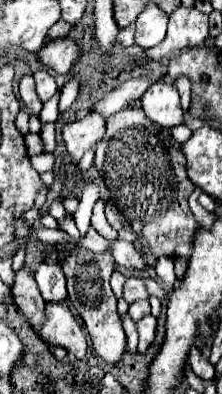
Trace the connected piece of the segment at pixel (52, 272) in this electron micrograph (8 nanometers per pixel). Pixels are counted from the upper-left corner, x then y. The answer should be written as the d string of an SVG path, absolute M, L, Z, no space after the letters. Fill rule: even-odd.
M40 262L34 278L38 282L38 288L40 288L40 294L42 294L44 302L58 304L58 302L66 302L68 300L68 294L66 294L66 278L60 272L60 266L58 264L46 266L44 262Z

